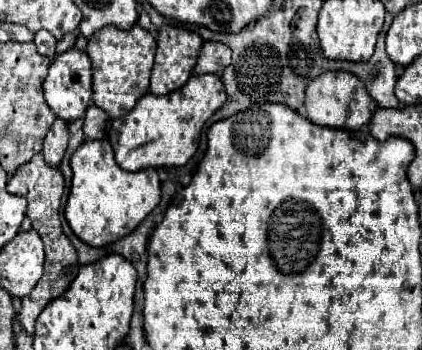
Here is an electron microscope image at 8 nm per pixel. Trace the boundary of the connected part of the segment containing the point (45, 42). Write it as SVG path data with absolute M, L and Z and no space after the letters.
M47 30L35 32L35 40L33 40L33 42L35 42L39 54L49 56L49 58L55 58L55 46L57 46L57 40L55 40L55 36L53 36L51 32L47 32Z

